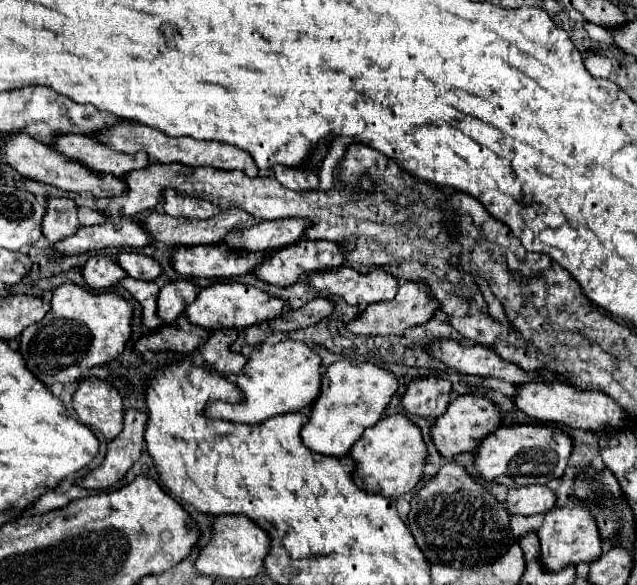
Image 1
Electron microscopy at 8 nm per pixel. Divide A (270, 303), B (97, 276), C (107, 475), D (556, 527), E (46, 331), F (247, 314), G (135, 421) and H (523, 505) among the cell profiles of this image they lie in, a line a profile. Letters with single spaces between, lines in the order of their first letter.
A F
B
C G
D
E
H

